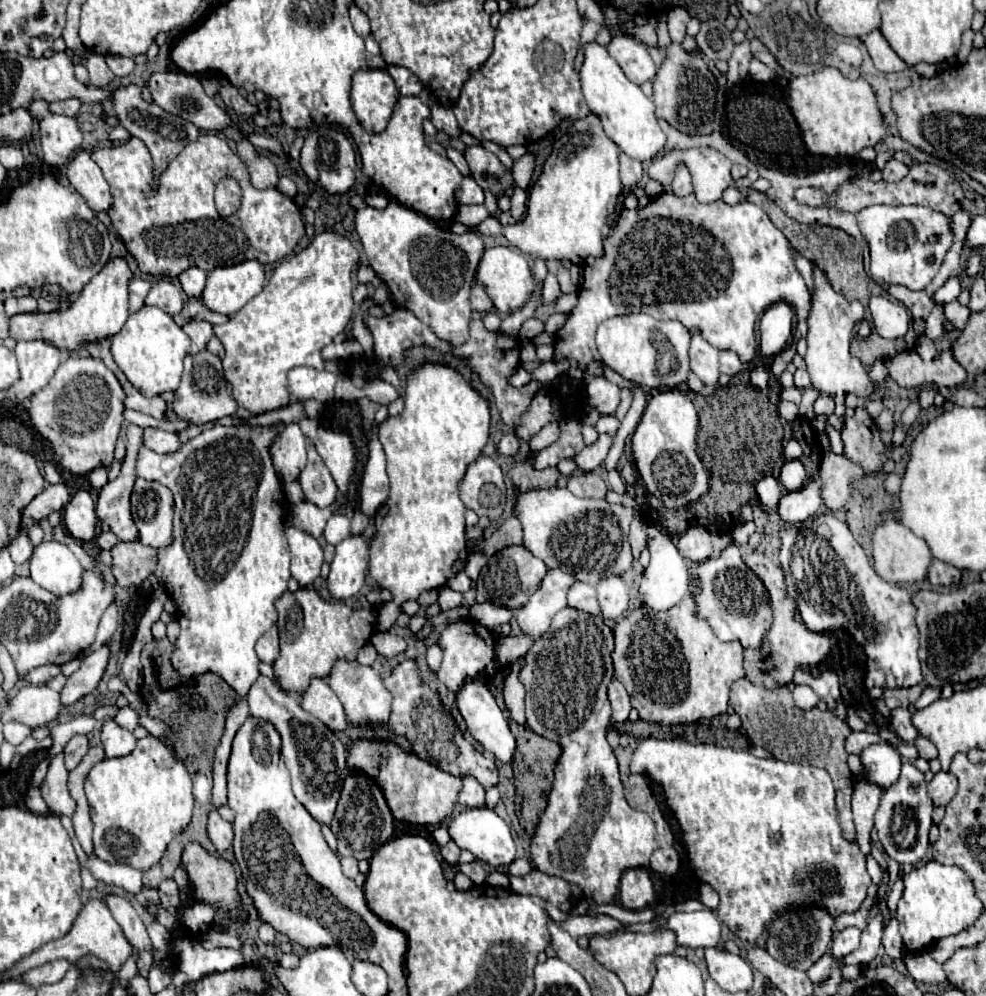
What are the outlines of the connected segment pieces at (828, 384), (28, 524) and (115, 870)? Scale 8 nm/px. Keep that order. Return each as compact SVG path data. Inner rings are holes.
M811 262L813 268L813 292L811 292L811 312L807 318L807 354L805 354L805 362L807 362L807 372L811 376L811 384L821 392L821 394L857 394L867 398L869 394L873 394L875 388L879 388L879 384L871 384L869 382L869 374L865 370L865 366L855 360L850 354L850 343L853 337L855 324L857 320L863 318L863 306L859 304L859 308L855 308L855 304L847 302L843 294L835 292L829 286L829 280L825 276L825 272Z
M23 520L21 524L21 530L25 530L31 538L31 542L37 546L41 544L41 538L43 538L43 530L41 530L41 524L39 522L31 522L31 520Z
M63 816L63 818L61 818L61 824L65 826L65 830L67 830L67 834L69 834L69 838L71 838L73 846L75 846L75 852L77 852L77 856L79 856L79 860L81 860L81 866L87 868L93 878L103 880L103 882L107 882L107 884L115 884L115 886L119 886L119 888L125 888L129 894L137 894L137 892L141 890L141 884L143 884L143 882L141 882L141 870L135 870L135 868L131 868L131 866L127 866L127 864L113 864L113 866L111 866L111 864L107 864L107 862L103 862L103 860L91 860L91 856L87 856L87 854L83 852L79 840L77 840L77 836L75 836L71 818Z

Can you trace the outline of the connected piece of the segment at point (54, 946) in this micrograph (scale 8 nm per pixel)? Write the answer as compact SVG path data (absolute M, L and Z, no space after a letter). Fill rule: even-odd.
M93 898L93 900L89 900L89 902L83 906L83 910L81 910L79 916L75 918L71 930L69 930L63 938L53 940L53 942L47 942L45 946L37 948L35 954L29 954L27 958L21 958L15 966L11 966L9 970L3 970L1 976L3 976L3 980L19 978L19 976L25 974L27 970L37 968L37 966L41 966L41 964L45 964L45 962L59 960L59 958L65 958L65 960L69 960L69 962L77 962L77 960L79 960L81 956L85 956L85 954L95 954L95 956L99 956L101 960L105 960L105 962L111 966L113 972L117 972L117 970L123 966L123 962L125 962L133 952L135 952L135 948L127 942L127 938L123 938L123 930L121 930L121 926L115 922L115 918L111 916L107 904L105 904L103 900L95 900L95 898Z

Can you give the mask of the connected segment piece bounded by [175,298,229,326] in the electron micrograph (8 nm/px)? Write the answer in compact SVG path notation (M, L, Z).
M191 298L191 300L183 306L183 310L175 316L175 322L177 322L179 326L185 326L185 324L191 322L191 320L207 320L207 322L211 322L211 324L225 324L225 322L229 320L229 316L223 316L223 314L219 314L219 312L207 310L207 306L203 306L201 300Z

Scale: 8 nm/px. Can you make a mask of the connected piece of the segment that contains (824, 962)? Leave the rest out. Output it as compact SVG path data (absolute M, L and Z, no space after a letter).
M831 954L821 956L821 958L809 968L809 976L815 976L815 978L827 978L827 974L829 974L829 970L831 970L831 964L833 964L833 956L831 956Z

